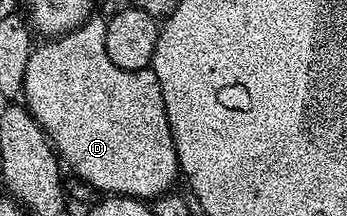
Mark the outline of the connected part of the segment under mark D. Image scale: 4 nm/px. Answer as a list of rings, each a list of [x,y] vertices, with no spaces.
[[[93,16],[87,18],[77,30],[72,30],[68,34],[53,37],[45,46],[37,45],[33,49],[30,61],[26,64],[26,80],[24,81],[24,92],[22,95],[23,105],[27,106],[28,111],[38,120],[38,124],[43,126],[45,134],[48,135],[57,155],[62,159],[63,165],[73,170],[75,177],[84,184],[91,186],[93,191],[99,192],[104,196],[123,196],[126,198],[138,198],[141,200],[155,200],[163,194],[169,193],[172,186],[178,182],[180,174],[180,161],[176,159],[176,149],[174,140],[170,132],[170,124],[166,116],[166,108],[162,100],[162,88],[158,84],[158,76],[151,70],[127,70],[118,68],[114,60],[106,52],[106,28],[107,21],[102,17]]]

